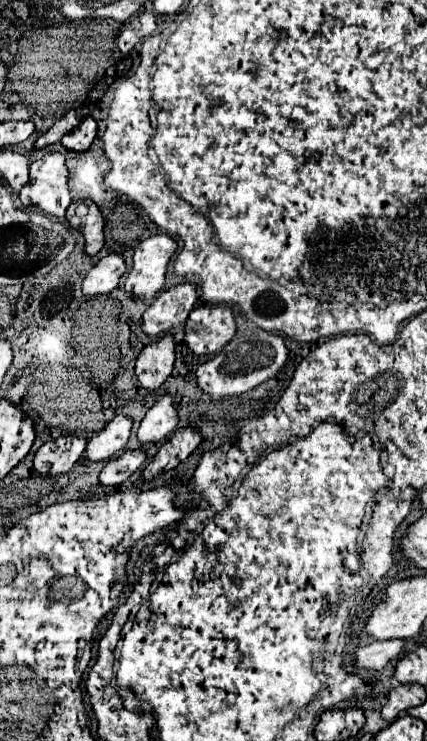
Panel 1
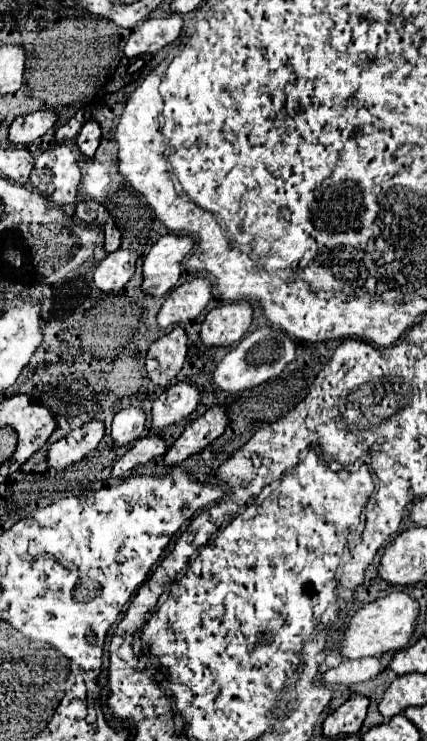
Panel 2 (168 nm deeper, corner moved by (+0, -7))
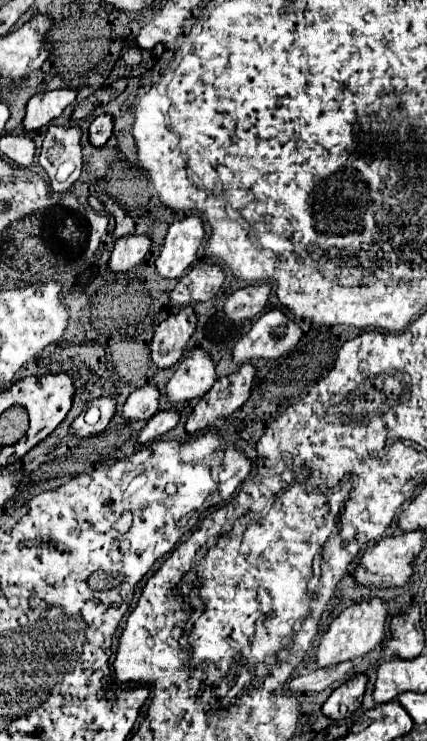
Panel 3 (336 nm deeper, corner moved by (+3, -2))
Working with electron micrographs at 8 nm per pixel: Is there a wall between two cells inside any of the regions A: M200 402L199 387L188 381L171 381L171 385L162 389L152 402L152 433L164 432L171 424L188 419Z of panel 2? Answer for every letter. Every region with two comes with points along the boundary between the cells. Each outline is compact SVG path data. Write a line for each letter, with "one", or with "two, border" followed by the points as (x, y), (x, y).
A: one

